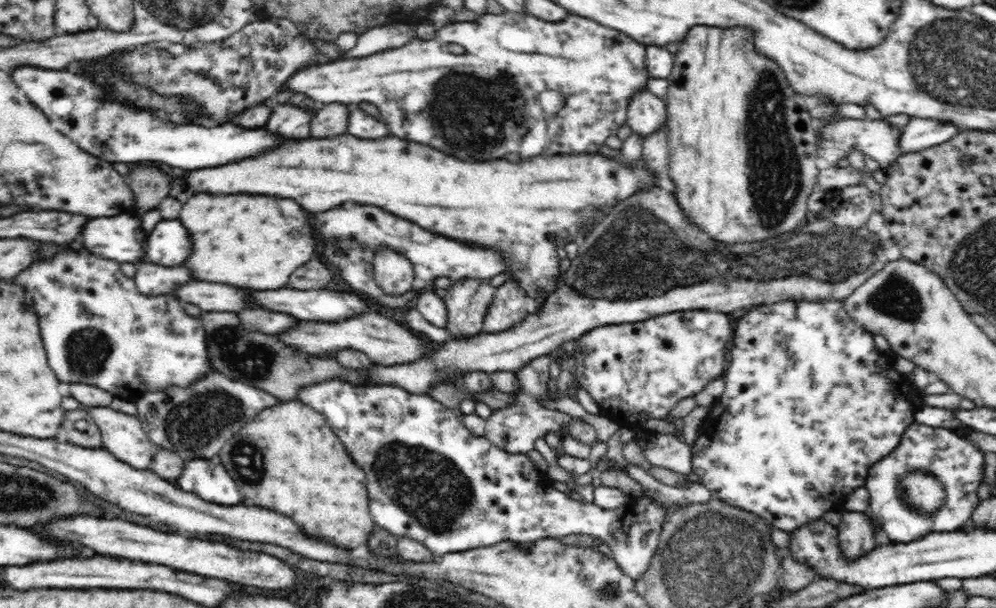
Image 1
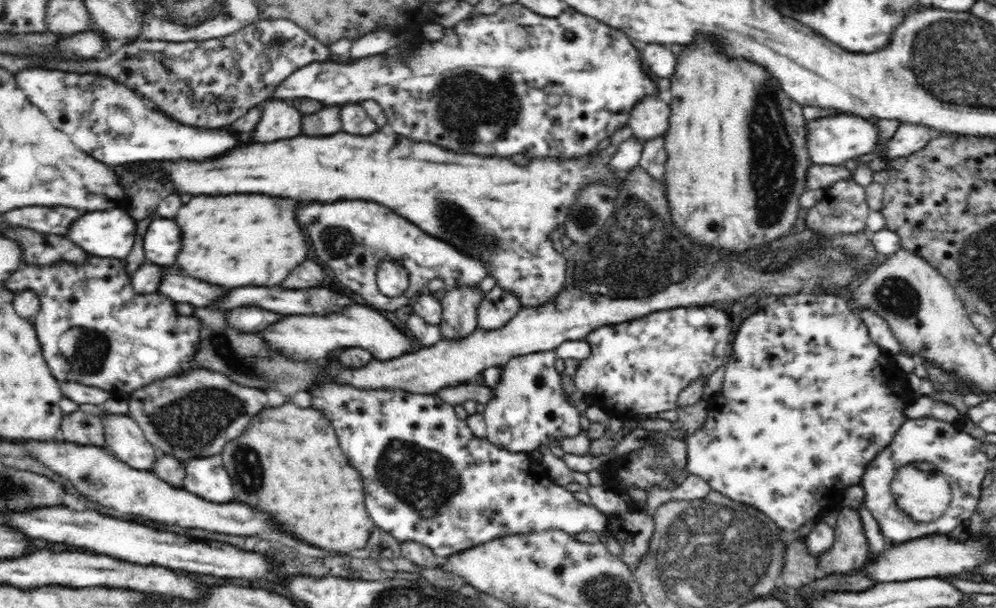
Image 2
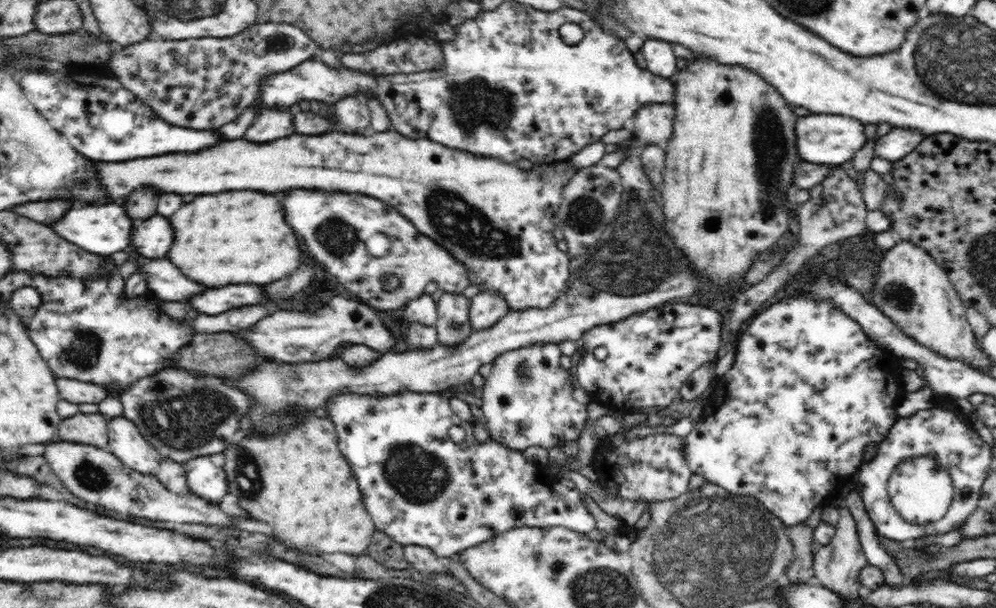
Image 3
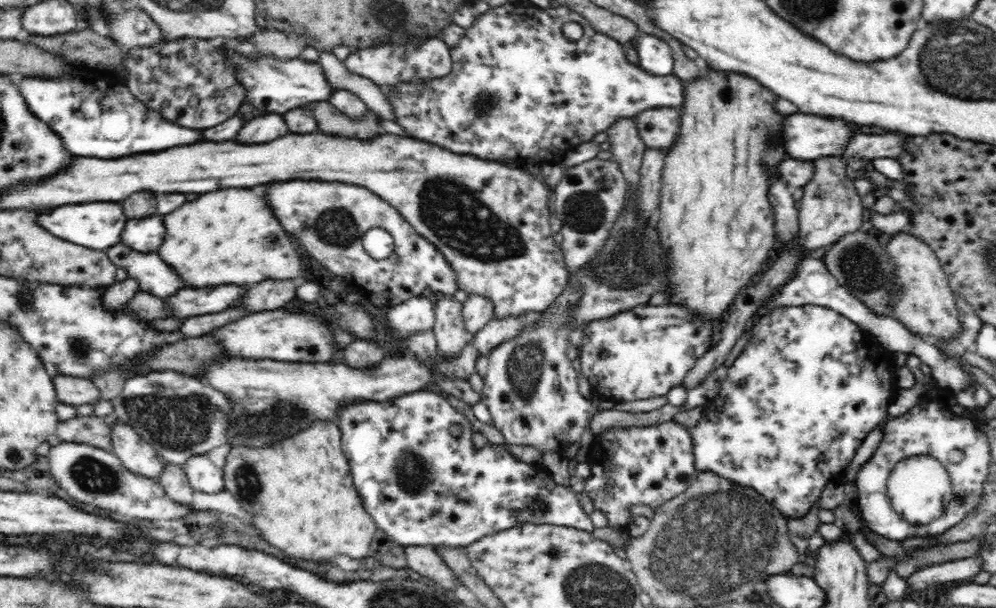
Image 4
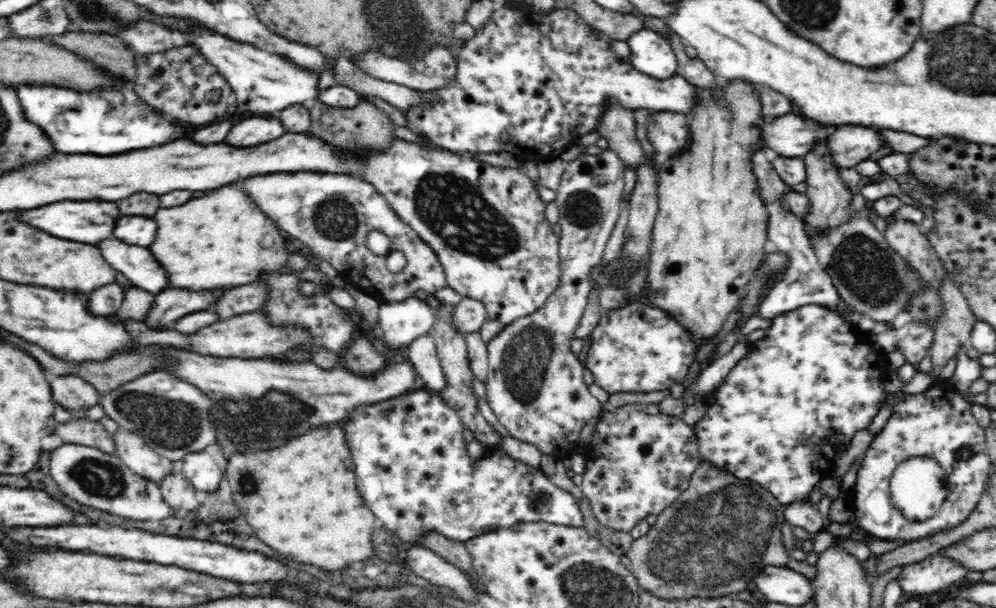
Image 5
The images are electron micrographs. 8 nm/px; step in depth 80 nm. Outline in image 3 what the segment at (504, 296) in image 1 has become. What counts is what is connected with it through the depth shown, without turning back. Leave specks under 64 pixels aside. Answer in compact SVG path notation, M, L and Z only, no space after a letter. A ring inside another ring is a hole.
M482 291L470 298L470 327L477 331L490 328L509 311L504 297L492 291Z

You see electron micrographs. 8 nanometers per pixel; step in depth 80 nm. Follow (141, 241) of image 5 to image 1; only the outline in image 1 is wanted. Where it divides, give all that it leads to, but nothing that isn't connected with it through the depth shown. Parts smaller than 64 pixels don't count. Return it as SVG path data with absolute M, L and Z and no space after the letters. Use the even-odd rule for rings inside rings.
M162 219L148 234L146 260L160 266L180 266L192 254L190 234L178 220Z

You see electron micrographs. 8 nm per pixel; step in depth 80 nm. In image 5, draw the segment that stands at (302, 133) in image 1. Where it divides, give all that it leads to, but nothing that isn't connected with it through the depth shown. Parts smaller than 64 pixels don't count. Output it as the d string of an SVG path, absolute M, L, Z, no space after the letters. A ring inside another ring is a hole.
M278 116L243 118L233 124L224 144L232 146L258 146L288 132Z

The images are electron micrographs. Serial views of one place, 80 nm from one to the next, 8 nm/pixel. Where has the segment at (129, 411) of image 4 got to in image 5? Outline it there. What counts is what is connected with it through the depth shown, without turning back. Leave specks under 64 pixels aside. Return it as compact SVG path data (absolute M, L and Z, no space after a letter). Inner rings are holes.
M156 370L130 380L122 384L120 388L100 395L98 404L104 408L106 416L116 420L120 429L139 434L150 448L169 461L180 463L187 453L204 451L206 446L216 444L216 427L212 420L208 419L208 412L214 404L214 399L200 392L200 389L194 387L190 382L174 378L168 371Z

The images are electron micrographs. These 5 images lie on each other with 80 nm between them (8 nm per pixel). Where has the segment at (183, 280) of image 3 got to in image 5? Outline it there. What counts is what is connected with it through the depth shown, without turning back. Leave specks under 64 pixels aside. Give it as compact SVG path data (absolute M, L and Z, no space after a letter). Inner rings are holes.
M115 237L96 244L106 262L122 272L130 284L156 295L168 286L168 275L147 248L126 244Z

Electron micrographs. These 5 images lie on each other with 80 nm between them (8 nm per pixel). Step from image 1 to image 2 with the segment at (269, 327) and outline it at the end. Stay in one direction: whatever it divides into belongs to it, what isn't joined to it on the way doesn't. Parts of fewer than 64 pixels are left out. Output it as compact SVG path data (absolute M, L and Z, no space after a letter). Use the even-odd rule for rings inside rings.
M235 308L226 314L226 323L230 327L243 333L262 332L266 326L276 324L280 320L280 313L263 308Z

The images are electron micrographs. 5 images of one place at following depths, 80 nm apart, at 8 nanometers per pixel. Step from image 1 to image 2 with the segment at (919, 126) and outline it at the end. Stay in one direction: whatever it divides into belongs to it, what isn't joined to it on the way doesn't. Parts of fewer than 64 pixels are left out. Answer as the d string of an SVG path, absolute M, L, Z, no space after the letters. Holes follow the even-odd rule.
M902 123L894 135L886 140L886 158L895 159L925 148L932 140L942 136L942 131L936 131L926 125Z

